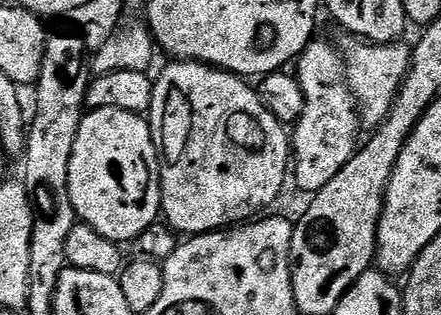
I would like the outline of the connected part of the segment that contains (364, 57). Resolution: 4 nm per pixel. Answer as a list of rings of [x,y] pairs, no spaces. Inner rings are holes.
[[[350,39],[346,49],[344,45],[344,60],[346,63],[346,81],[350,85],[350,90],[354,96],[354,104],[358,106],[358,115],[363,126],[377,127],[381,125],[392,103],[396,99],[398,89],[402,86],[402,81],[406,78],[406,73],[410,69],[411,46],[403,43],[389,43],[382,45],[372,45],[366,39]]]

